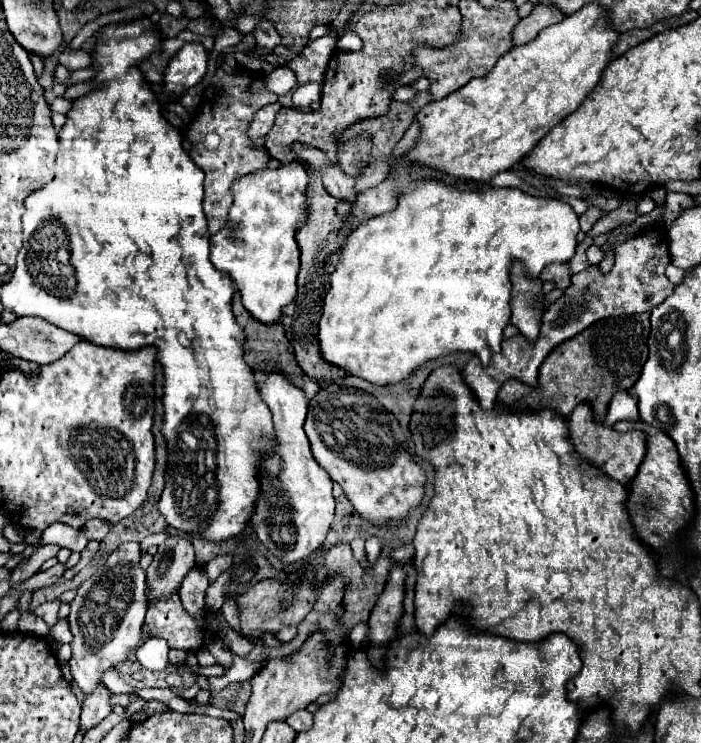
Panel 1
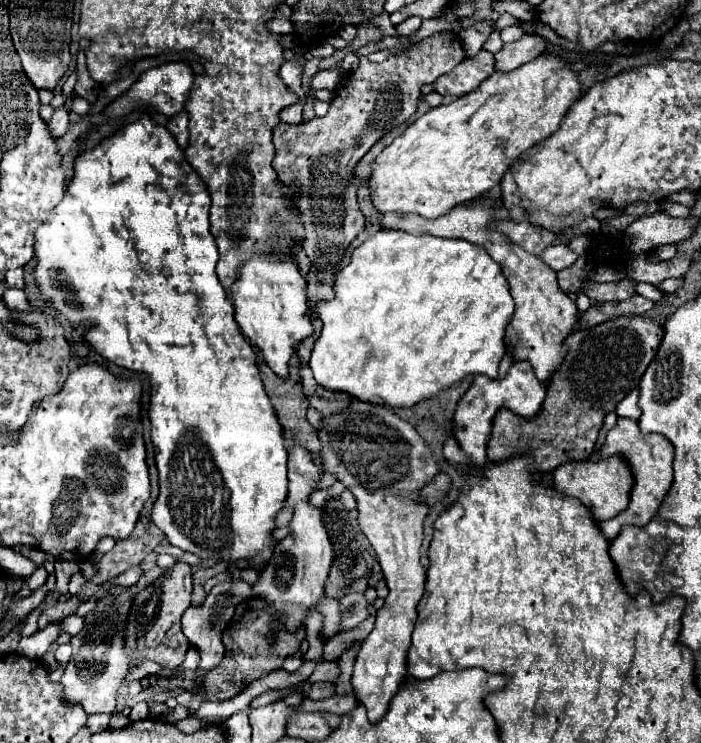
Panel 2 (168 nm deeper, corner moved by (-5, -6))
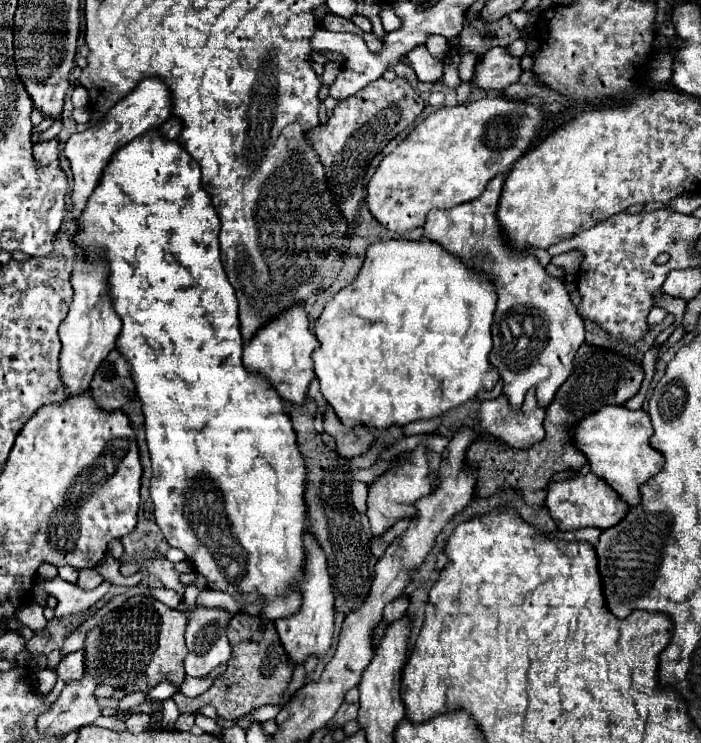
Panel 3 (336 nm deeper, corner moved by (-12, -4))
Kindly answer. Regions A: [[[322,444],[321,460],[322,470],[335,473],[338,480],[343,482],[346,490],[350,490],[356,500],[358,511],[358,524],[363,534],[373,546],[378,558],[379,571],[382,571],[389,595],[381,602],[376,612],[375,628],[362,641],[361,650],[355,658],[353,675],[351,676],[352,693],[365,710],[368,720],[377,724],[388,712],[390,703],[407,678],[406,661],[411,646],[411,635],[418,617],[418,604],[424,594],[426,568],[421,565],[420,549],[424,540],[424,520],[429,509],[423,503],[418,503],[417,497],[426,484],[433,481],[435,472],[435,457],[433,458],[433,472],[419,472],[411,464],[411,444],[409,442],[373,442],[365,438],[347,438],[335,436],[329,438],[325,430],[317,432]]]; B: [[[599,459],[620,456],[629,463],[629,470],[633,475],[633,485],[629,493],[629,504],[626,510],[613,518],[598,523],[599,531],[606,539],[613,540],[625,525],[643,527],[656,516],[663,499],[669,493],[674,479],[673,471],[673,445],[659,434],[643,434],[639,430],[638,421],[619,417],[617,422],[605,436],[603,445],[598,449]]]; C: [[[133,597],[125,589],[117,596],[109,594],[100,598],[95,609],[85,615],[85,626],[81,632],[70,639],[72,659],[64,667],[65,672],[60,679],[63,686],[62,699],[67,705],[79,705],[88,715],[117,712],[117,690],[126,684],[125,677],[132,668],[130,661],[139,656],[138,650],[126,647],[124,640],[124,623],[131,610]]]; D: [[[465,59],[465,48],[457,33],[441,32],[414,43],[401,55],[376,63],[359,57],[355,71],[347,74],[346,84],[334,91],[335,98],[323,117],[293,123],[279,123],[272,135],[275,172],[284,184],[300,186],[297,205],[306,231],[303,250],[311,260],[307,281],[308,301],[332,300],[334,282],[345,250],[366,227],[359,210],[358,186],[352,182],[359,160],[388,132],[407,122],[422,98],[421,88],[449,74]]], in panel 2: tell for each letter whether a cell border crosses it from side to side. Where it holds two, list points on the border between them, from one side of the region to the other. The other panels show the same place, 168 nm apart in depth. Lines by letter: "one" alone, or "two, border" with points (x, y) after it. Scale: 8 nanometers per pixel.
A: one
B: one
C: one
D: one

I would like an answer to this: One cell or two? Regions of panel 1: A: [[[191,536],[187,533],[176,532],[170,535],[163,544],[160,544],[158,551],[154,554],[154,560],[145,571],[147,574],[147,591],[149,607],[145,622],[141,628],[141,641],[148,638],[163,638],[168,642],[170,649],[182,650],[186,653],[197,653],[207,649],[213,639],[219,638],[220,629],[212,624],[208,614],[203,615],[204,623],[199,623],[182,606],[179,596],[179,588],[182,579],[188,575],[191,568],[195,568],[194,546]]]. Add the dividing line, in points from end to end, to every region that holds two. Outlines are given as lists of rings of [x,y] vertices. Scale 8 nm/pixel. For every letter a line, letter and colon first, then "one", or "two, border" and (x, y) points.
A: two, border (178, 591), (163, 595), (150, 602)

